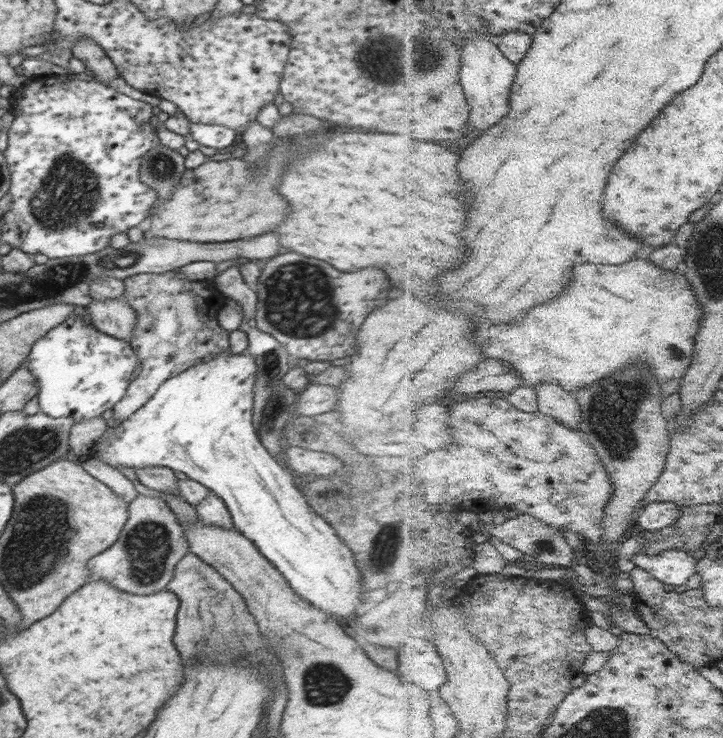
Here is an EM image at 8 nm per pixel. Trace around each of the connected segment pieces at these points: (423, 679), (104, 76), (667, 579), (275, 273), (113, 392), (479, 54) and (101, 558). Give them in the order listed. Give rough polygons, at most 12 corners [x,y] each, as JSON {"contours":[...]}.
{"contours":[[[399,650],[400,680],[426,690],[449,681],[441,654]],[[90,38],[71,53],[104,84],[119,77],[111,58]],[[691,551],[636,555],[637,566],[662,582],[686,586],[698,573]],[[263,261],[254,324],[290,358],[350,356],[330,302],[386,302],[382,270]],[[72,314],[21,366],[40,410],[77,423],[127,391],[129,341]],[[490,33],[463,43],[466,150],[513,110],[519,65]],[[138,495],[90,582],[154,594],[188,553],[165,499]]]}

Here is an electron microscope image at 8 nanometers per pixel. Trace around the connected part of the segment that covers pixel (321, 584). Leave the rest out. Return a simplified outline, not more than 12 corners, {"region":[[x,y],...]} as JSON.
{"region":[[254,357],[163,382],[86,458],[219,496],[292,590],[356,619],[360,570],[252,422]]}

